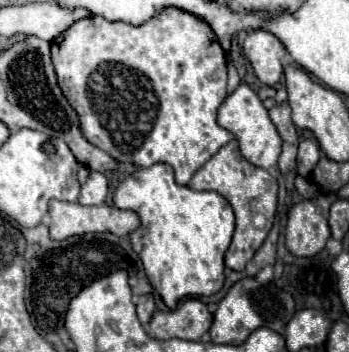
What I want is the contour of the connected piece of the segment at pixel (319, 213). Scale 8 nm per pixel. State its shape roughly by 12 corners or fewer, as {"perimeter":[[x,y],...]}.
{"perimeter":[[327,197],[289,211],[285,245],[313,257],[331,237]]}

